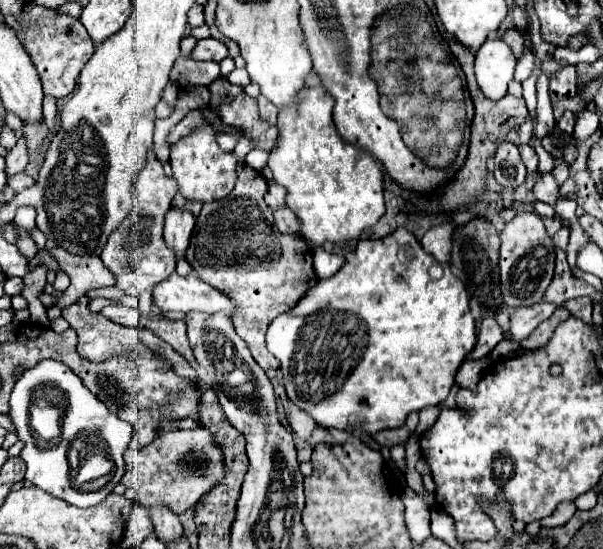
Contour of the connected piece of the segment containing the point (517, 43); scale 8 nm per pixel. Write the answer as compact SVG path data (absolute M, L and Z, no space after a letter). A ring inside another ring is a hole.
M513 28L513 30L509 30L507 34L505 34L505 38L503 38L509 46L511 46L511 50L513 50L513 54L515 56L521 56L523 54L523 50L525 50L525 46L523 46L523 36Z

